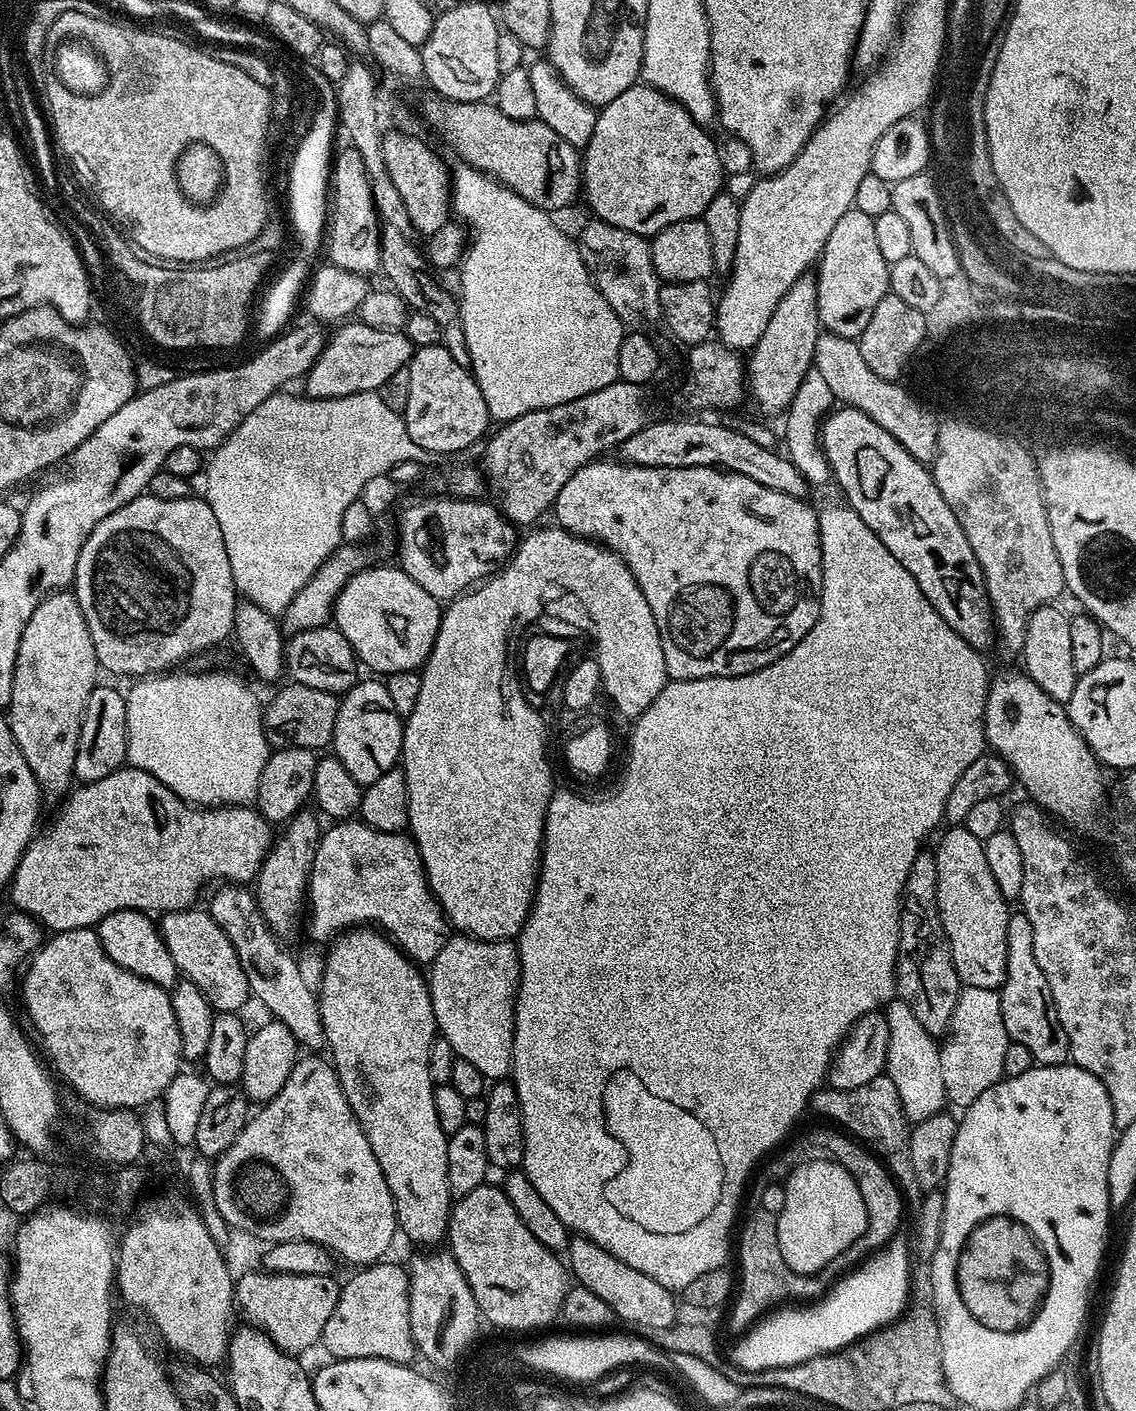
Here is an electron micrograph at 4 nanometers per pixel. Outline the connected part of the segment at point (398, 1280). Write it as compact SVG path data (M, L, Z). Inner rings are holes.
M377 1262L361 1267L348 1281L343 1281L340 1289L340 1297L334 1306L334 1314L330 1314L330 1322L326 1322L324 1334L322 1337L322 1348L329 1352L329 1357L338 1360L353 1360L354 1358L382 1358L383 1360L393 1360L399 1364L408 1364L411 1356L417 1355L418 1349L412 1340L412 1331L410 1330L410 1298L408 1297L408 1274L403 1267L399 1268L396 1264L384 1264L385 1262Z

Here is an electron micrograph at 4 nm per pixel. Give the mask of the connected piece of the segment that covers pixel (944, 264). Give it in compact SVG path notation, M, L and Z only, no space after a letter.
M919 172L914 174L914 178L902 178L902 182L891 185L891 190L891 211L897 212L910 229L912 255L919 258L939 280L957 279L961 275L960 255L952 237L952 228L948 223L937 181Z

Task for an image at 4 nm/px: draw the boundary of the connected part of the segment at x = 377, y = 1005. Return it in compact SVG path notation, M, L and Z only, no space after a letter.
M356 926L351 930L345 930L335 937L327 945L328 957L324 960L324 973L320 976L320 988L318 984L318 999L320 1002L320 1017L324 1027L324 1044L332 1051L331 1063L336 1069L342 1090L350 1102L350 1110L358 1118L366 1138L370 1142L370 1150L374 1150L374 1158L378 1158L378 1166L382 1166L382 1174L386 1178L386 1186L390 1186L390 1194L394 1198L396 1207L396 1222L401 1233L404 1232L416 1244L420 1246L436 1246L445 1239L448 1234L448 1214L454 1198L448 1189L446 1178L446 1150L448 1149L449 1133L442 1130L438 1122L438 1110L434 1110L434 1087L430 1078L430 1046L436 1041L438 1029L434 1018L434 1006L428 993L428 981L425 973L410 959L405 956L402 949L396 947L383 932L372 926Z

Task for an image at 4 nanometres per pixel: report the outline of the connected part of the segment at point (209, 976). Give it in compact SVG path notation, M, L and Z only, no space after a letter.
M193 906L183 912L163 913L158 920L160 937L166 942L166 950L170 950L170 958L174 958L177 973L202 990L213 1013L240 1012L243 1004L250 1000L246 970L242 970L234 944L222 926L214 922L208 911L198 909Z

